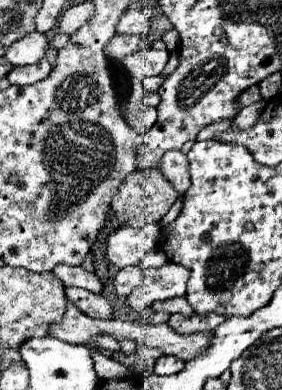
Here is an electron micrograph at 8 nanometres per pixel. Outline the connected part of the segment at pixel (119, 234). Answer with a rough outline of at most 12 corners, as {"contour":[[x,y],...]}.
{"contour":[[119,228],[107,240],[117,268],[139,264],[161,228]]}

